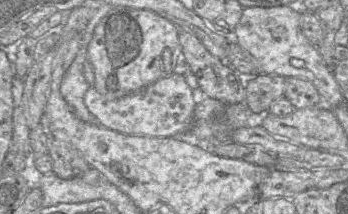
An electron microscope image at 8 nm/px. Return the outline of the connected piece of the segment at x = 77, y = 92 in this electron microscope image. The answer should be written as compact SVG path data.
M86 28L81 34L81 47L76 58L61 81L60 93L77 118L86 123L99 125L96 117L89 112L84 103L84 95L90 88L83 71L84 63L87 60L87 45L83 45L85 32Z

